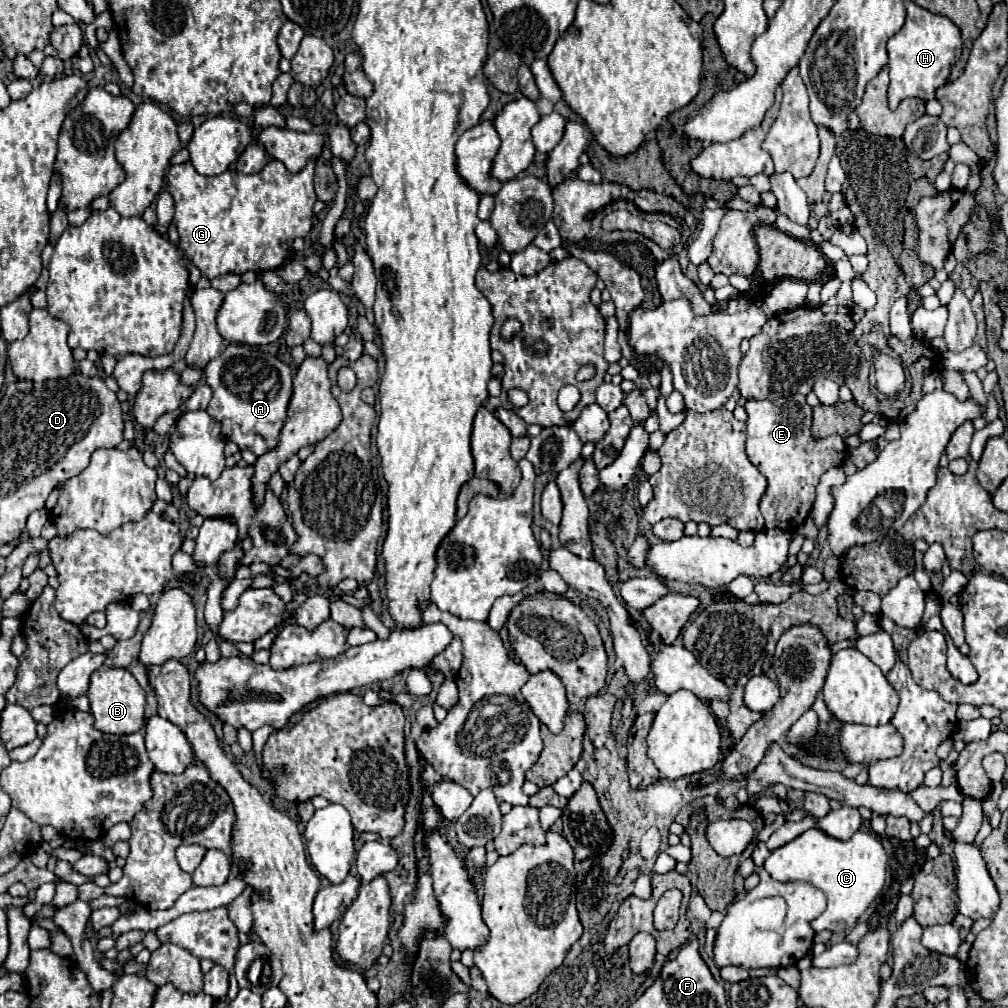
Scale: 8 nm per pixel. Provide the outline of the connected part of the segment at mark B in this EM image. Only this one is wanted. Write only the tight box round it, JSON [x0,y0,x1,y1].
[90,668,146,734]

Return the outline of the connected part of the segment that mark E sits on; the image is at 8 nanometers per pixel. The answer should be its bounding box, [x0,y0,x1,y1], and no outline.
[744,394,846,532]

